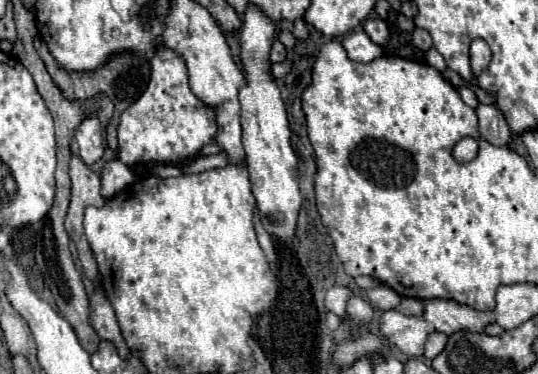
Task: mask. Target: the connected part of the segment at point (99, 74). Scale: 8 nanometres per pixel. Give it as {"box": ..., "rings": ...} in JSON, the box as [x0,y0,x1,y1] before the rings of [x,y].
{"box":[34,36,150,150],"rings":[[[40,36],[36,38],[34,44],[36,44],[36,50],[38,50],[38,54],[42,56],[42,60],[44,60],[44,64],[46,64],[46,68],[48,68],[52,80],[62,88],[64,96],[70,96],[70,98],[92,98],[92,96],[96,96],[98,92],[104,92],[104,94],[108,94],[108,96],[112,98],[116,110],[114,110],[112,122],[108,124],[108,146],[110,146],[112,150],[116,150],[116,144],[118,144],[116,130],[118,130],[120,114],[122,114],[132,102],[136,102],[136,100],[142,96],[142,92],[146,90],[148,80],[150,80],[150,60],[140,58],[138,52],[124,50],[124,52],[120,52],[120,54],[110,56],[110,58],[106,60],[106,64],[98,66],[96,70],[90,70],[90,72],[66,72],[66,70],[60,68],[60,64],[58,64],[58,62],[54,60],[54,56],[48,52],[48,46],[44,44],[44,40],[42,40]]]}

